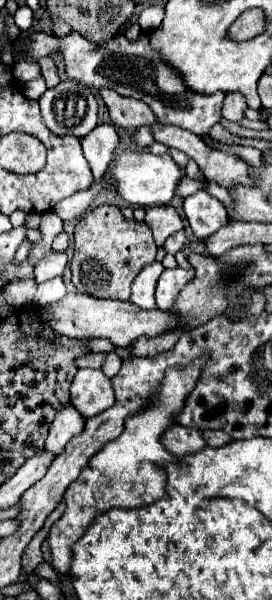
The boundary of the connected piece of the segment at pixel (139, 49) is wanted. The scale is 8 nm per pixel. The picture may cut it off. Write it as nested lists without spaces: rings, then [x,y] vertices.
[[[71,31],[65,37],[55,37],[49,33],[31,33],[25,39],[25,53],[39,59],[55,52],[61,53],[65,59],[65,73],[73,81],[81,81],[93,89],[113,89],[123,97],[133,97],[151,107],[157,121],[163,125],[177,125],[195,135],[207,135],[209,129],[219,123],[221,107],[225,95],[217,91],[217,95],[197,95],[185,87],[179,71],[171,67],[159,51],[149,45],[149,35],[141,33],[137,41],[129,41],[125,35],[117,35],[105,43],[87,41],[83,35]]]

